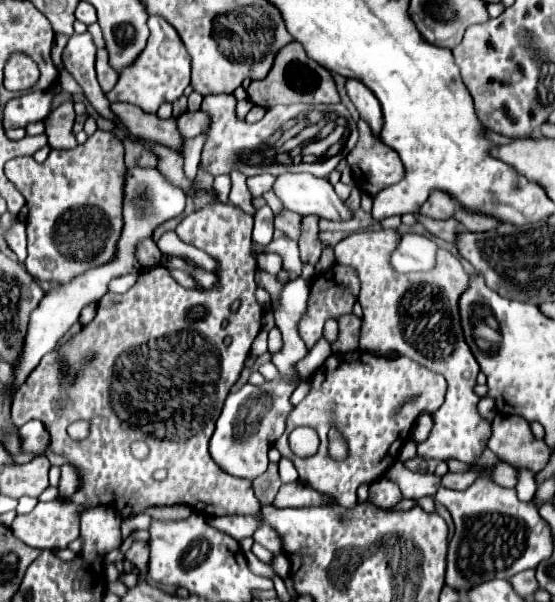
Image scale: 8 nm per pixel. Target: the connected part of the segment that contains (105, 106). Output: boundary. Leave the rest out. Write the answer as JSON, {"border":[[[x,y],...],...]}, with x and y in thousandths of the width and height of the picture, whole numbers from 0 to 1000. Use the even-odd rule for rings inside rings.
{"border":[[[153,53],[153,56],[132,56],[124,63],[124,73],[114,83],[114,110],[142,136],[142,143],[153,153],[157,169],[175,183],[175,189],[182,189],[186,196],[200,199],[207,206],[207,213],[222,216],[229,233],[250,233],[232,216],[225,216],[222,203],[200,183],[200,169],[193,166],[189,153],[182,150],[182,143],[178,143],[178,136],[171,130],[171,90],[175,90],[175,80],[171,80],[168,63],[164,63],[160,53]]]}

